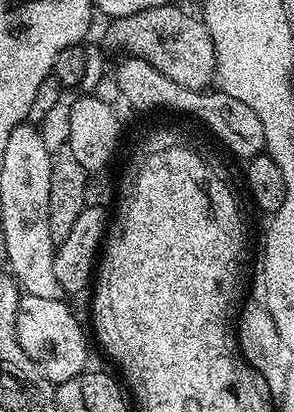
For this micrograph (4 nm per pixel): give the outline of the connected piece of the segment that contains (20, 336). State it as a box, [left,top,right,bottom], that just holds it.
[17,294,87,385]

